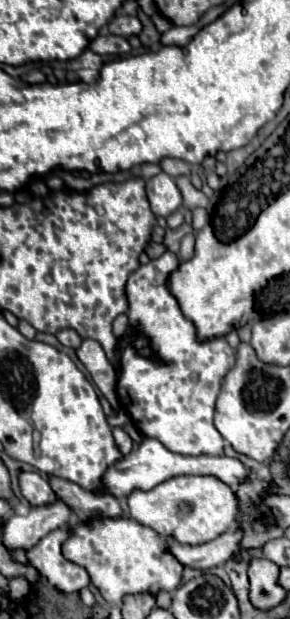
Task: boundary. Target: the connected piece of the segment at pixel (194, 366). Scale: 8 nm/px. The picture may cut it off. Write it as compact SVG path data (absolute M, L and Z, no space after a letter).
M164 252L128 278L130 328L132 334L140 334L148 340L154 356L140 356L132 344L126 344L118 366L116 394L122 410L130 414L132 424L142 436L156 438L170 452L182 456L220 456L224 454L224 438L216 430L212 416L222 378L234 366L234 354L224 336L200 342L196 326L184 318L178 300L168 288L168 276L178 266L178 256L174 252Z

